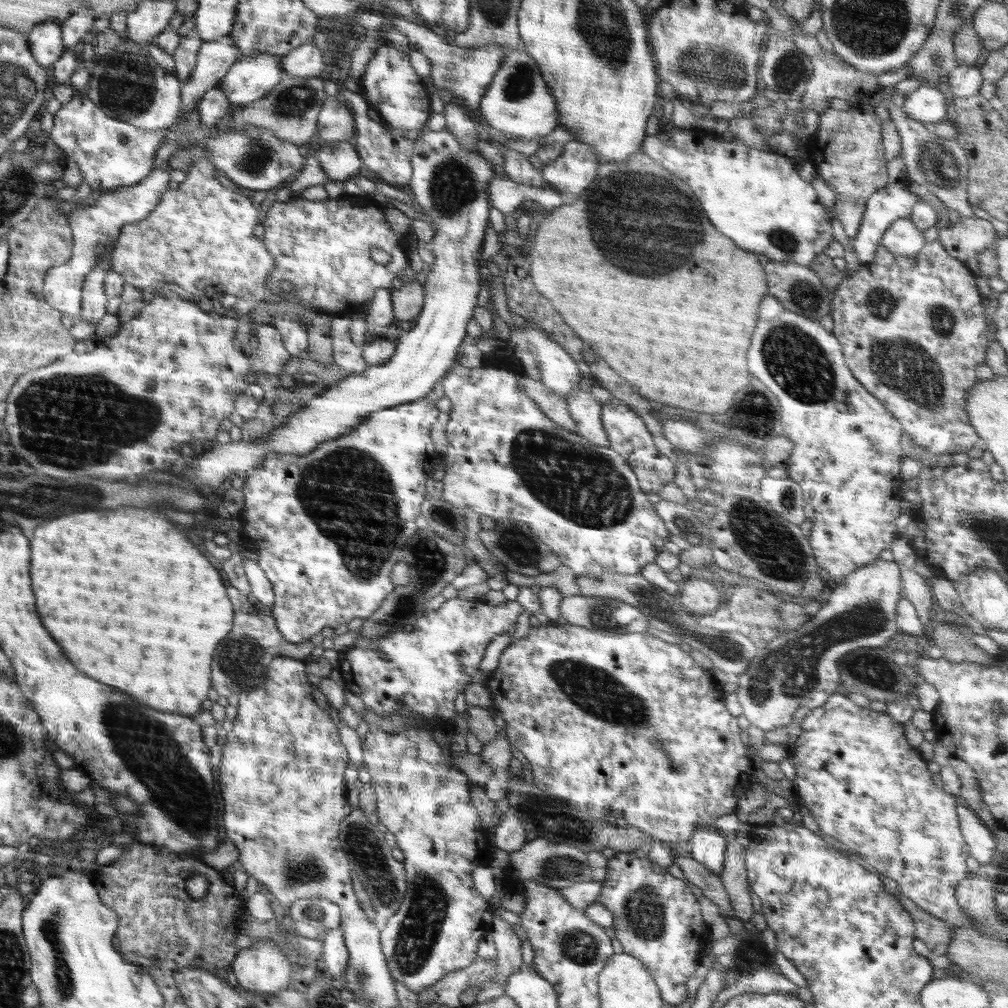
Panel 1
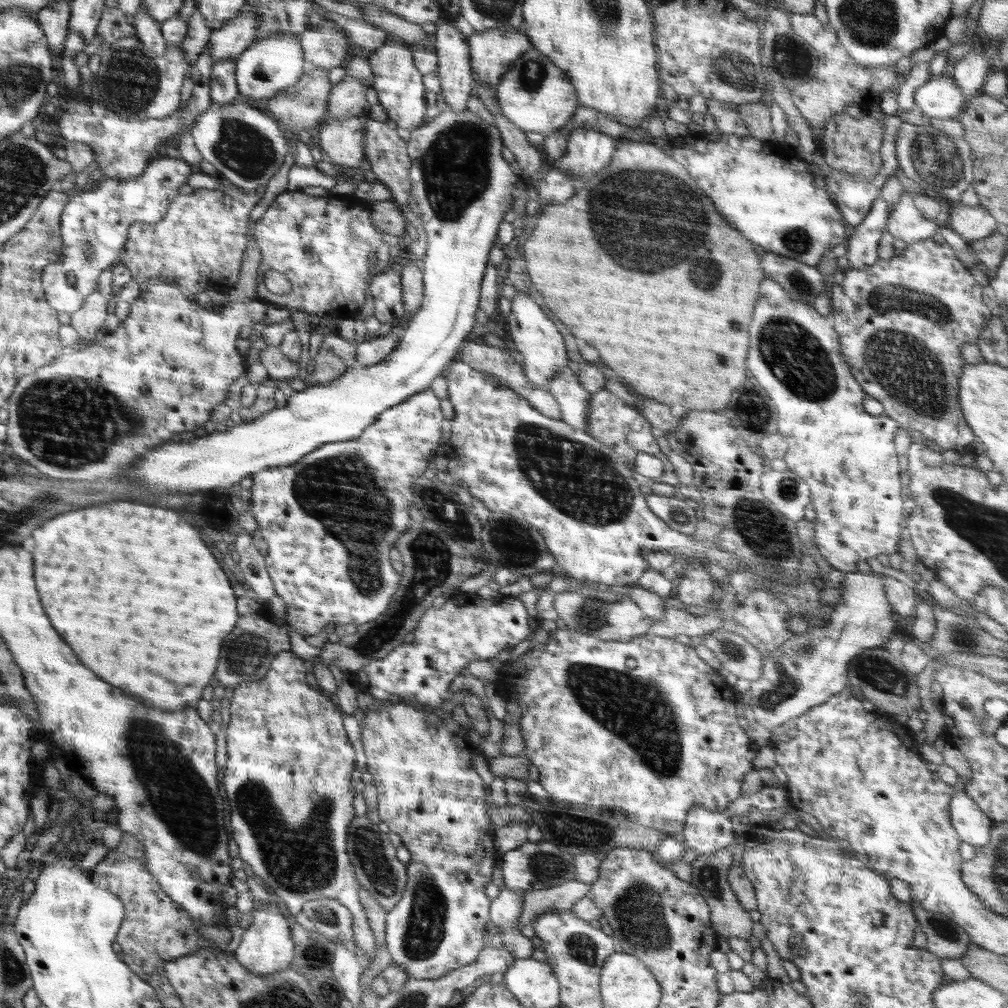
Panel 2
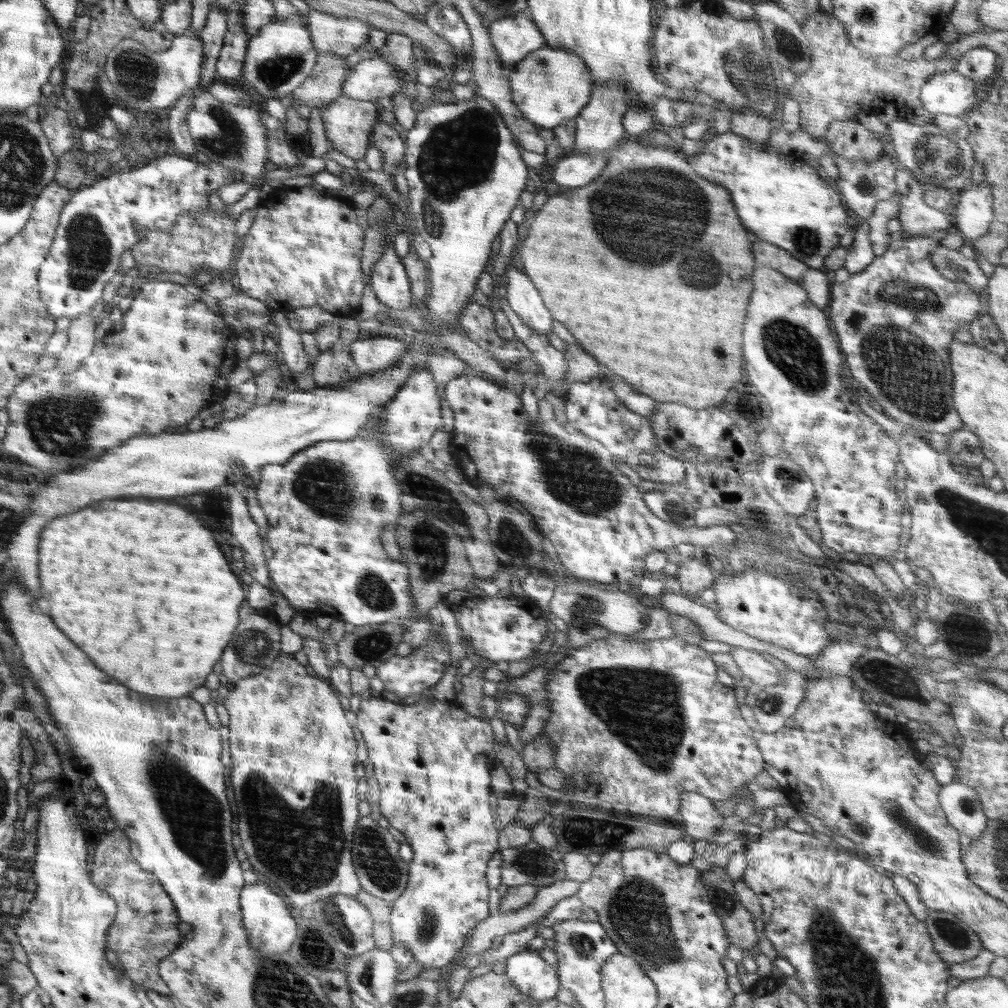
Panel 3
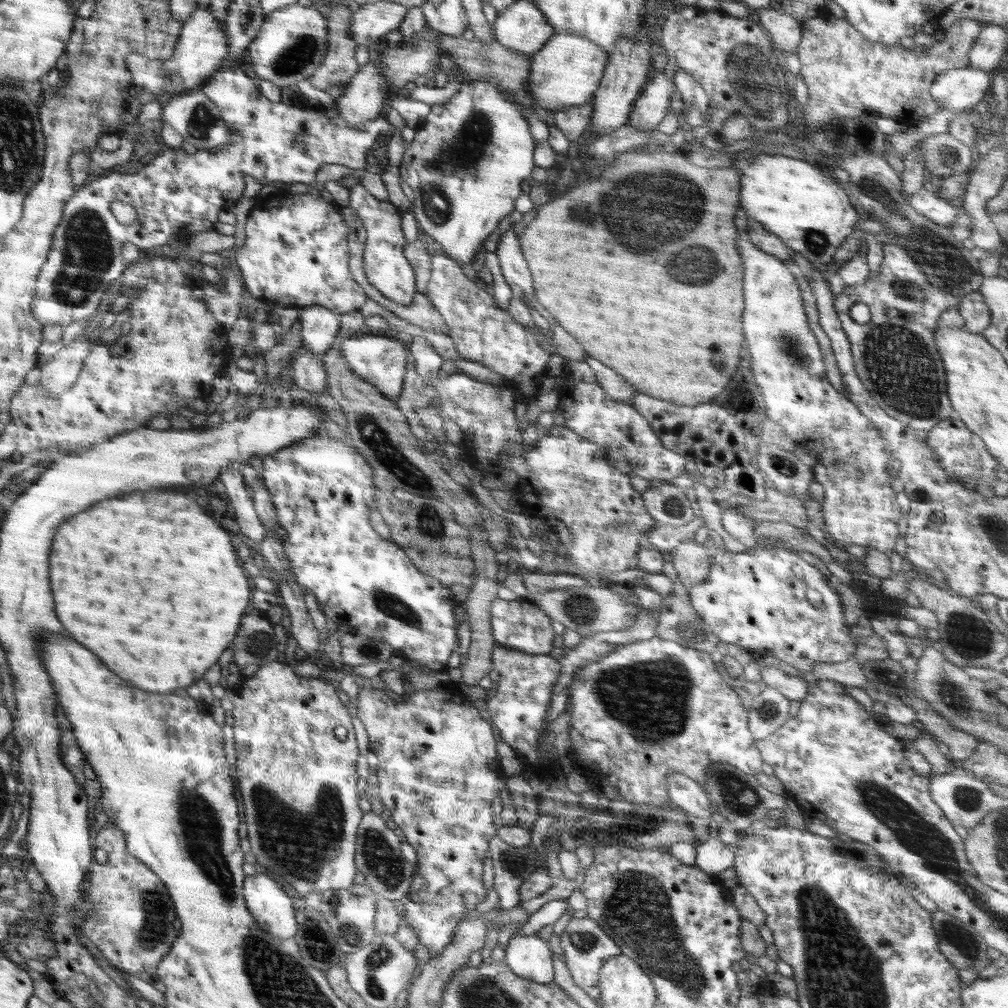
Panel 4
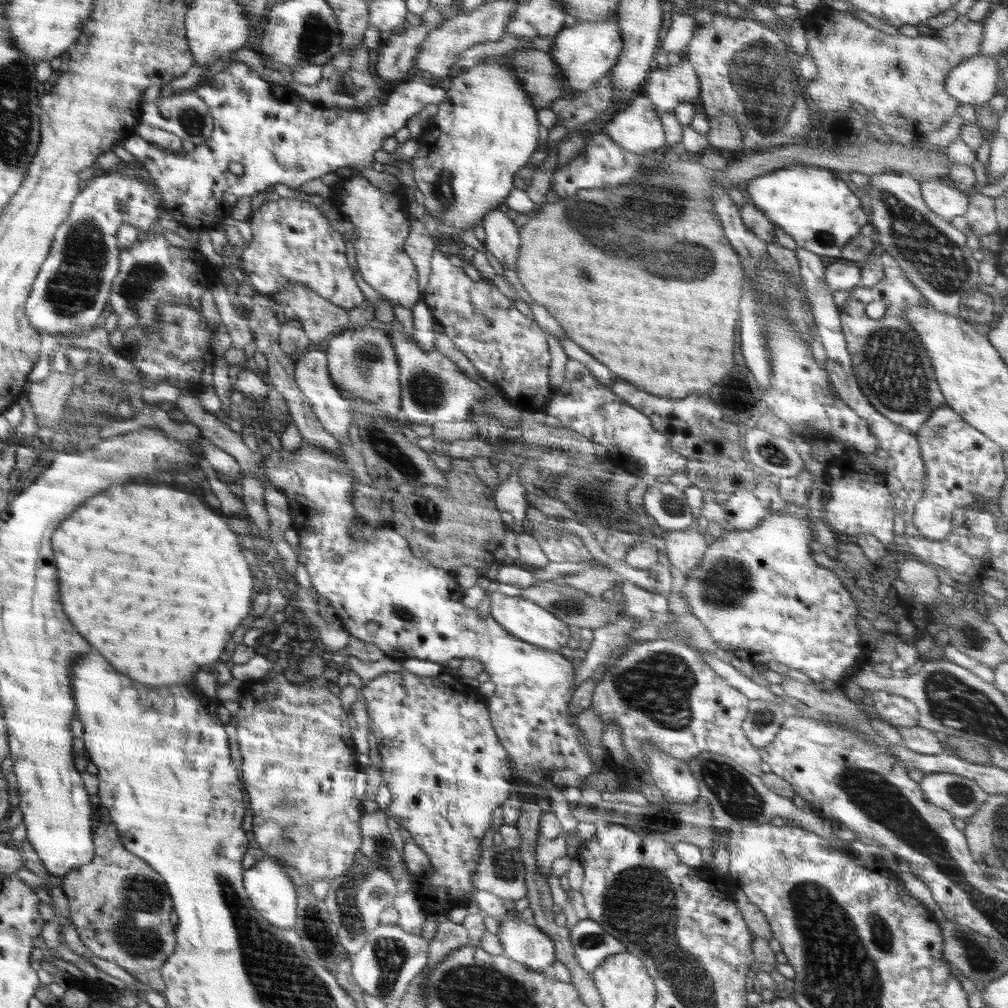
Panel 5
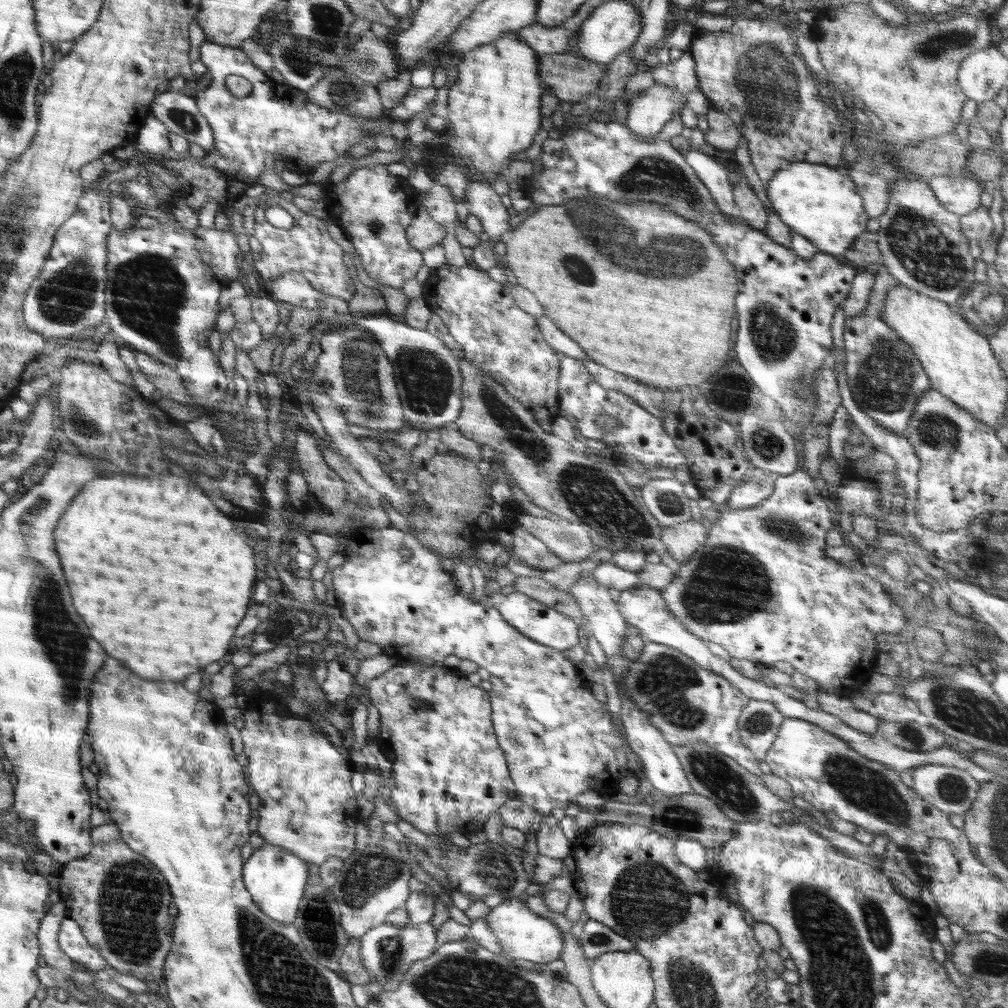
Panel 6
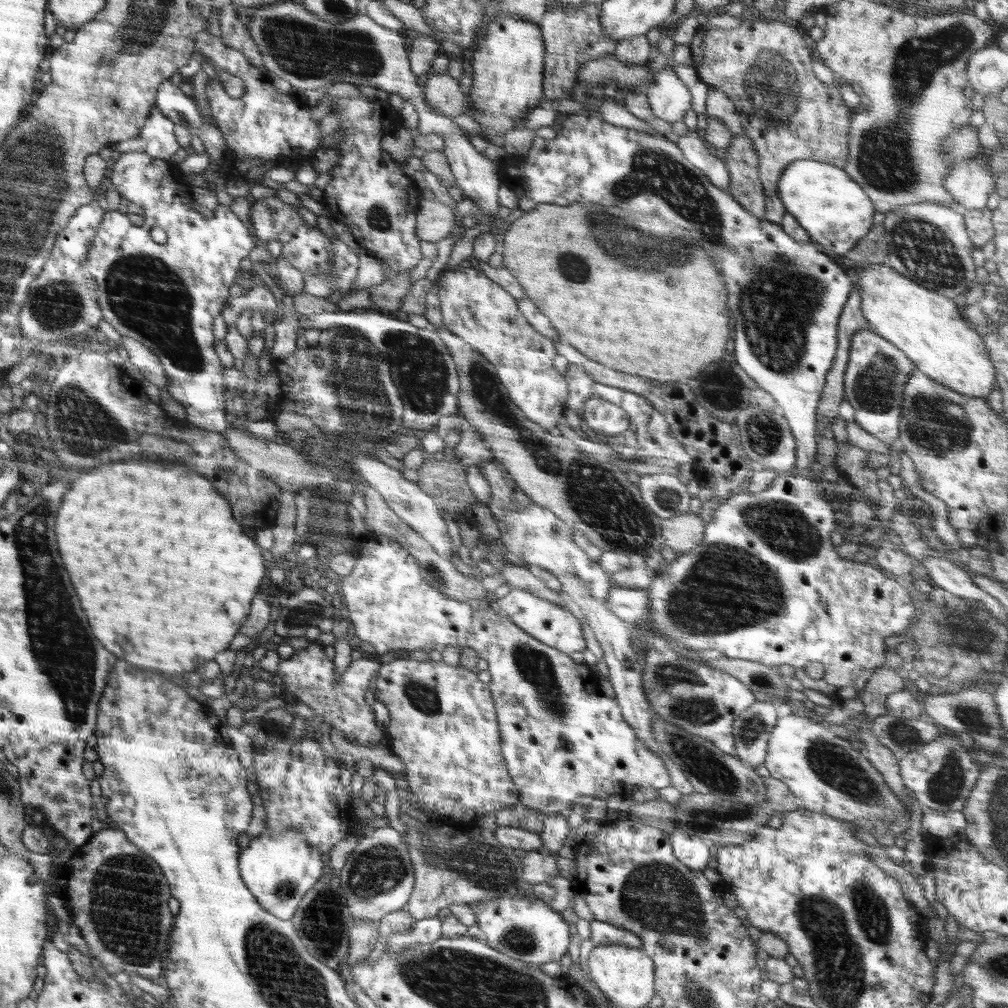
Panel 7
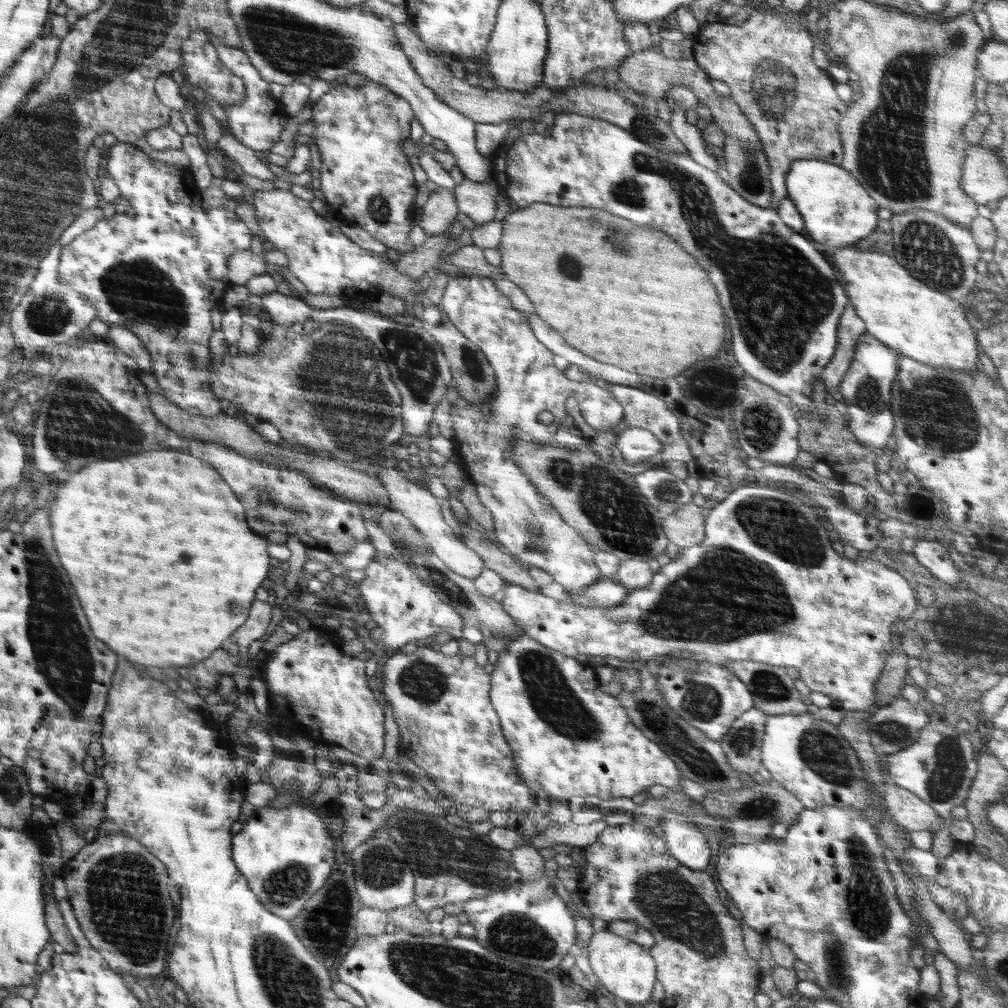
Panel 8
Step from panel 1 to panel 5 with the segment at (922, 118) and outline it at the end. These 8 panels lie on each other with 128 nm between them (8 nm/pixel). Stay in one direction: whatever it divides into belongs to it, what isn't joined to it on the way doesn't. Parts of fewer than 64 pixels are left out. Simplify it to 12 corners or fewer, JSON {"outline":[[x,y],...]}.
{"outline":[[978,53],[948,73],[944,90],[962,105],[997,94],[998,56]]}

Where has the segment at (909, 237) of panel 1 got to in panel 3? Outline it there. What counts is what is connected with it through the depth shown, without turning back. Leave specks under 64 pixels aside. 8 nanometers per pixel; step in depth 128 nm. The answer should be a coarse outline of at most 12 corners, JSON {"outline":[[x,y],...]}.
{"outline":[[907,168],[895,174],[906,234],[946,230],[947,211],[924,202],[926,188]]}

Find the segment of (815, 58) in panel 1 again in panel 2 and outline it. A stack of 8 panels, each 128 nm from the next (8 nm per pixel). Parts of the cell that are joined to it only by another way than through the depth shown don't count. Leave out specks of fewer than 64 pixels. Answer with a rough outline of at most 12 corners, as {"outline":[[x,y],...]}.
{"outline":[[789,16],[817,55],[817,74],[791,91],[810,130],[846,104],[897,89],[895,66],[856,64],[829,24]]}

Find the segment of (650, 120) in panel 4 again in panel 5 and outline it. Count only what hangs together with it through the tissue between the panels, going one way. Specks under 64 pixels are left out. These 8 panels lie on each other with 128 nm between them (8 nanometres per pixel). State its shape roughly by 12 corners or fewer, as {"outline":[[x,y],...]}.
{"outline":[[682,58],[649,71],[646,93],[658,117],[699,96]]}

